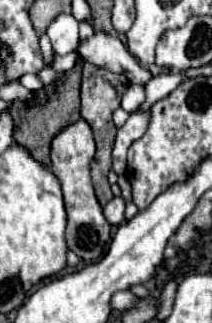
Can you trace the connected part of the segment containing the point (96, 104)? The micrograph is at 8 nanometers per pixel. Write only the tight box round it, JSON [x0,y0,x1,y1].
[81,62,129,206]

